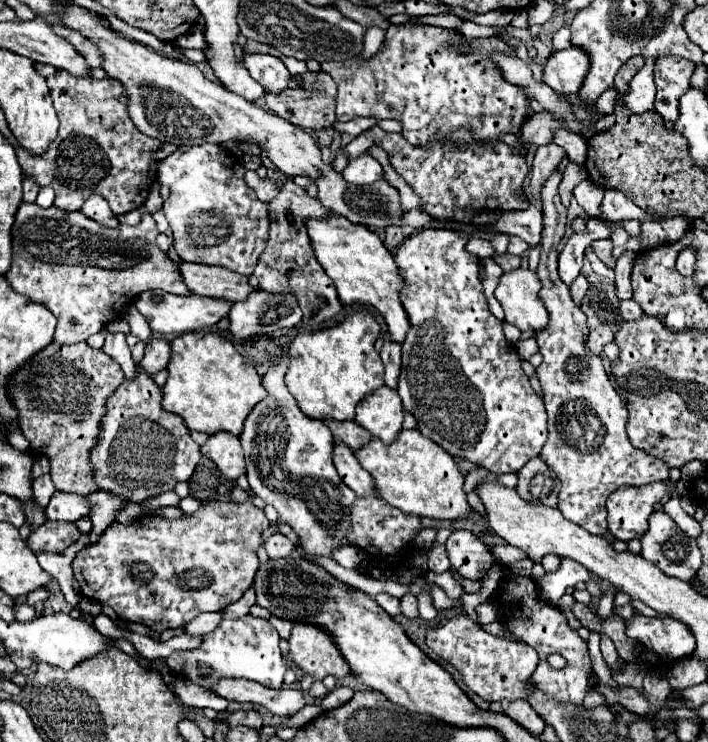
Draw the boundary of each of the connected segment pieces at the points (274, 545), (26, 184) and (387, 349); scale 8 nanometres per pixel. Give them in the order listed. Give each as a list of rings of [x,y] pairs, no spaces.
[[[273,533],[273,535],[265,541],[263,547],[267,549],[267,555],[269,555],[271,559],[277,559],[277,557],[289,557],[289,555],[293,553],[293,547],[295,547],[295,545],[293,545],[285,535]]]
[[[23,179],[23,201],[33,203],[37,197],[37,191],[39,191],[39,185],[33,179]]]
[[[383,333],[381,359],[385,365],[385,385],[395,389],[399,379],[399,369],[401,369],[401,345],[397,345],[397,341],[393,341],[387,333]]]

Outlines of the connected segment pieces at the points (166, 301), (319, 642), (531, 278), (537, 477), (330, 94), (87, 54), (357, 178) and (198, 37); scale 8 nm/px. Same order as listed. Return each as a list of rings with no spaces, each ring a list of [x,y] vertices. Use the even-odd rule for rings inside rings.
[[[145,291],[135,301],[137,309],[147,317],[153,333],[165,333],[165,335],[181,335],[187,331],[199,331],[213,327],[219,323],[219,319],[229,315],[229,309],[233,307],[231,301],[221,301],[213,297],[201,297],[201,295],[171,295],[165,291]]]
[[[295,623],[289,637],[289,653],[283,657],[285,663],[295,663],[305,675],[321,681],[325,675],[343,679],[351,675],[349,665],[337,651],[333,639],[319,627]]]
[[[529,269],[503,273],[495,289],[495,297],[505,311],[505,321],[521,331],[539,331],[547,325],[549,315],[539,299],[539,277]]]
[[[541,457],[529,459],[517,475],[517,493],[521,495],[521,499],[529,503],[543,503],[547,507],[557,505],[559,481],[557,475],[545,465],[545,461],[541,461]]]
[[[307,71],[303,75],[295,75],[289,79],[289,85],[281,93],[265,93],[265,107],[271,113],[277,113],[279,117],[287,119],[293,125],[299,125],[303,129],[327,129],[335,123],[335,95],[337,85],[331,81],[331,77],[323,71]]]
[[[75,33],[75,37],[69,39],[69,43],[77,49],[77,53],[81,53],[81,57],[85,57],[89,67],[99,68],[101,66],[103,60],[97,47],[89,39],[85,39],[81,33]]]
[[[363,153],[357,159],[351,159],[347,163],[347,167],[341,171],[341,175],[347,183],[371,185],[371,183],[383,179],[383,169],[377,159],[373,159],[369,153]]]
[[[193,31],[193,33],[181,35],[181,37],[177,37],[175,43],[179,47],[183,47],[183,49],[205,49],[205,39],[203,39],[201,31]]]

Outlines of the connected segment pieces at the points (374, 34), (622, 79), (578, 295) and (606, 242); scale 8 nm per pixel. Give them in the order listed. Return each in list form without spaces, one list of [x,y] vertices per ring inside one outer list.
[[[369,27],[369,29],[367,29],[367,35],[365,35],[365,47],[363,47],[363,51],[361,51],[359,57],[361,57],[361,59],[371,59],[371,57],[379,51],[383,39],[385,39],[385,31],[383,31],[383,29],[379,29],[379,27]]]
[[[633,57],[633,59],[629,59],[629,61],[619,69],[619,73],[617,73],[617,77],[615,77],[615,87],[617,87],[619,91],[625,91],[627,85],[629,85],[629,81],[633,79],[633,75],[643,67],[643,63],[645,63],[643,57]]]
[[[579,275],[579,277],[571,283],[569,291],[571,291],[571,297],[573,297],[573,301],[575,301],[577,305],[581,305],[581,299],[583,299],[583,295],[585,295],[587,289],[589,289],[589,283],[587,283],[587,279],[585,279],[583,275]]]
[[[611,239],[597,240],[591,245],[594,253],[597,255],[609,269],[613,269],[615,265],[615,259],[613,259],[613,242]]]

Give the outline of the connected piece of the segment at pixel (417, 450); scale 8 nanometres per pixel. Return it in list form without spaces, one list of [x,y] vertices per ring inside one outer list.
[[[403,429],[401,435],[397,435],[397,441],[389,445],[373,437],[371,445],[365,445],[355,451],[355,457],[359,465],[367,473],[371,473],[377,485],[377,493],[381,493],[381,499],[397,507],[399,511],[417,517],[447,519],[447,521],[471,515],[471,507],[467,505],[467,497],[463,493],[465,477],[459,471],[459,465],[445,449],[439,449],[439,445],[433,445],[433,441],[423,437],[419,429],[413,431]]]

